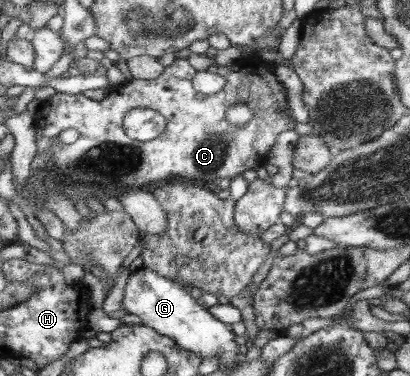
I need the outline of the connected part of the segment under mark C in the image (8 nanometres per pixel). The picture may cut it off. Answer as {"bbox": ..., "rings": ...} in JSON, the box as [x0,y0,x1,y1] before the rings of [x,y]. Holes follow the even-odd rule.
{"bbox":[32,54,296,202],"rings":[[[257,54],[241,57],[233,63],[232,66],[220,66],[217,64],[211,65],[207,68],[207,72],[213,72],[213,74],[219,74],[219,76],[223,76],[225,78],[224,88],[217,92],[217,94],[213,94],[212,96],[203,95],[201,93],[197,93],[192,86],[192,78],[196,70],[194,70],[193,66],[189,63],[188,59],[178,58],[175,59],[174,62],[166,66],[164,71],[161,73],[161,76],[155,78],[154,80],[142,80],[142,79],[132,79],[125,84],[121,84],[118,87],[115,87],[111,90],[106,98],[103,98],[100,102],[97,100],[91,100],[91,98],[87,98],[83,94],[68,94],[56,92],[54,96],[51,96],[47,101],[42,102],[40,109],[36,112],[35,125],[36,125],[36,142],[37,142],[37,153],[35,159],[32,161],[32,173],[41,172],[41,170],[49,170],[49,172],[53,172],[53,176],[57,176],[57,180],[59,180],[59,185],[62,183],[65,185],[73,184],[81,184],[83,188],[87,188],[88,191],[94,191],[97,194],[98,199],[103,202],[102,196],[111,196],[118,197],[125,191],[125,189],[133,189],[133,188],[143,188],[143,184],[149,184],[149,182],[155,182],[155,180],[169,180],[169,178],[183,178],[183,180],[197,180],[195,184],[199,185],[199,180],[201,182],[213,182],[213,180],[217,180],[217,178],[235,178],[237,174],[242,174],[245,170],[256,169],[259,165],[265,165],[268,163],[268,153],[269,150],[276,143],[277,137],[279,137],[282,133],[285,133],[289,130],[294,130],[296,121],[291,116],[282,116],[284,111],[287,111],[290,107],[288,106],[288,93],[285,89],[285,86],[277,80],[275,74],[273,74],[273,64],[262,60]],[[235,104],[247,104],[251,111],[253,112],[253,117],[249,122],[243,124],[242,126],[234,126],[230,124],[226,120],[226,113],[229,108],[232,108]],[[145,108],[152,109],[156,112],[159,112],[168,122],[167,129],[160,135],[160,137],[154,138],[153,141],[150,142],[138,142],[132,141],[130,139],[125,138],[125,133],[123,131],[123,121],[129,111],[133,111],[134,109]],[[69,128],[73,128],[77,130],[79,133],[79,139],[75,140],[73,144],[63,144],[57,139],[58,135],[61,132],[65,132],[65,130],[69,130]]]}

